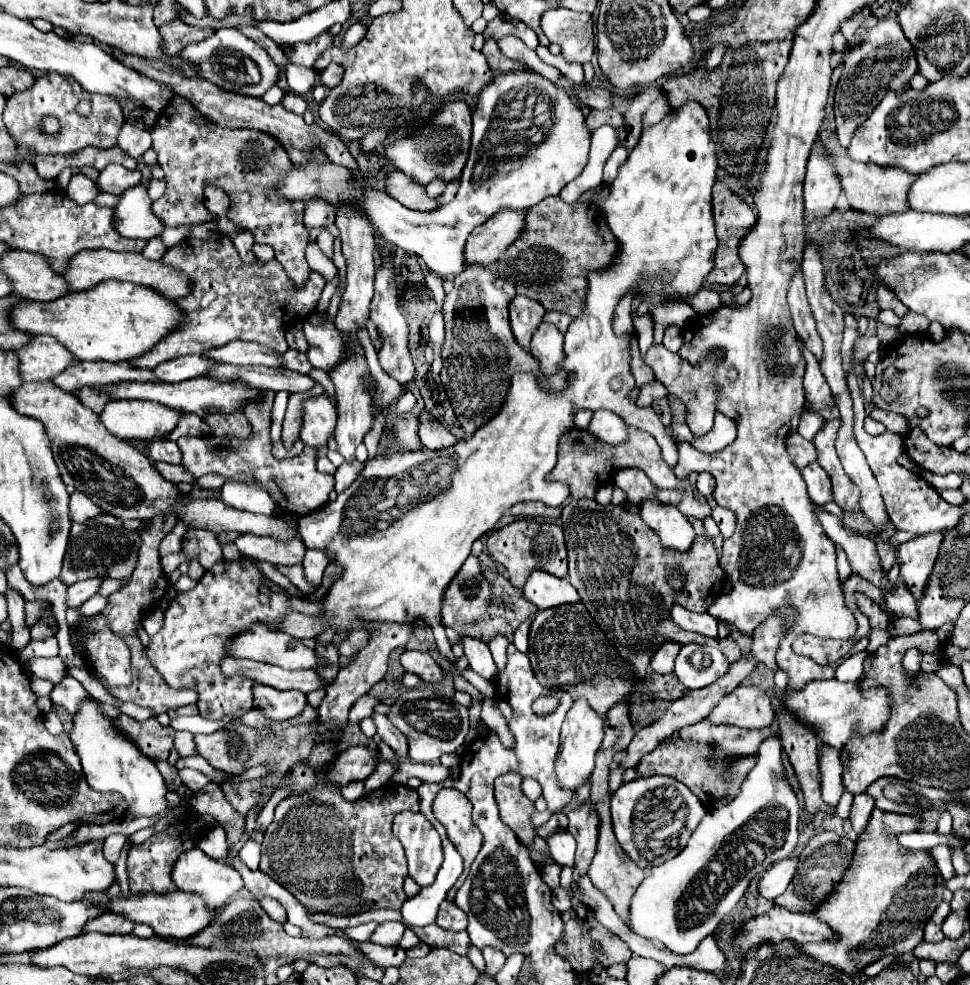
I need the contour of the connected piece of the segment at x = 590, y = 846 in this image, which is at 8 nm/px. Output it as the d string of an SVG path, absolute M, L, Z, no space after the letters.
M590 800L580 808L572 810L568 814L568 832L576 838L578 850L576 850L576 864L574 864L574 884L578 882L578 876L588 870L588 864L592 860L592 852L596 852L596 812L592 812Z

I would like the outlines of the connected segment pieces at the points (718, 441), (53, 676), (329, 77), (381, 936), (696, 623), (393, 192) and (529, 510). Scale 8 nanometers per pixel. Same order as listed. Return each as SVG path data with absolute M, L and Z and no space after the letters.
M716 412L714 428L708 434L692 440L692 446L712 454L712 452L718 452L724 446L728 446L732 440L736 440L736 422L728 416L724 416L722 412Z
M58 656L56 658L30 658L28 662L30 662L30 672L36 678L58 682L62 676L66 676L66 666L62 664Z
M330 64L326 70L320 72L320 82L324 86L328 86L328 88L336 88L340 84L340 80L342 80L342 72L344 70L338 64Z
M402 922L378 924L378 928L372 934L372 942L382 944L382 946L398 946L404 930L406 930L406 926Z
M672 606L672 620L684 630L718 638L718 620L710 614L693 613L682 606Z
M396 170L386 174L386 192L410 210L434 210L436 208L436 200L428 198L420 184L412 184L408 176Z
M530 502L530 504L516 504L510 508L512 516L518 518L534 518L534 516L544 516L544 518L560 518L562 506L560 508L550 508L540 502Z

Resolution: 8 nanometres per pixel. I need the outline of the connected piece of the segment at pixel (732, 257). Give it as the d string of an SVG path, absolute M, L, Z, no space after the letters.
M718 180L714 184L714 222L716 222L716 236L718 236L718 248L716 248L716 256L714 256L714 268L710 270L710 274L706 276L706 284L720 284L720 286L732 286L738 282L738 278L744 274L744 264L738 256L738 246L740 240L752 230L752 226L756 224L756 214L754 210L742 200L742 196L734 194L726 182Z

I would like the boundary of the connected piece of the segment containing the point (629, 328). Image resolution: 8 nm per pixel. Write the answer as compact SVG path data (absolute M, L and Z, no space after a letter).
M632 292L626 294L618 306L616 306L616 312L614 312L614 330L616 334L632 334L634 332L634 324L632 324L632 316L630 316L630 302L632 302Z

